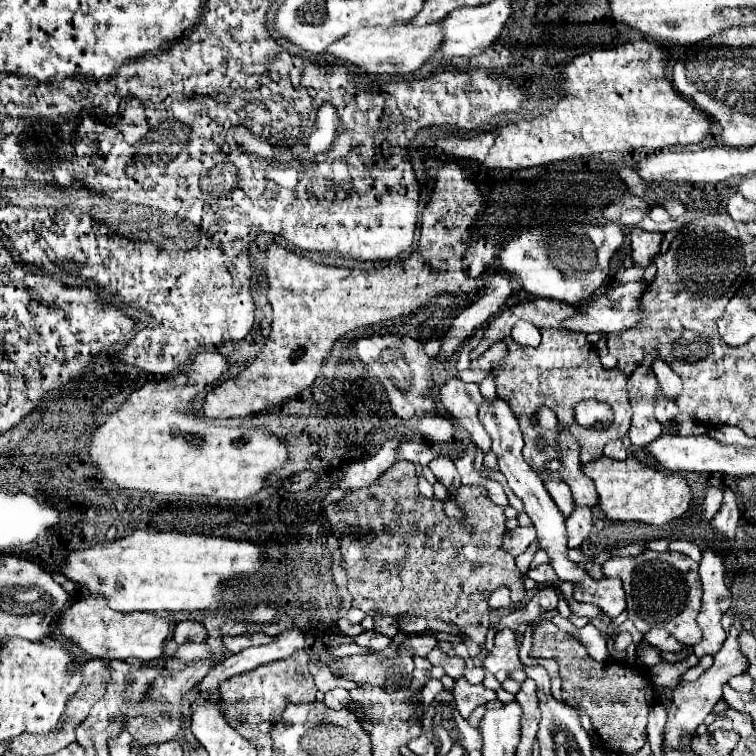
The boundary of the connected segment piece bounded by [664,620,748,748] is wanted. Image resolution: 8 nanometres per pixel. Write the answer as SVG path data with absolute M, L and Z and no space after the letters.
M736 620L728 632L728 638L726 642L722 644L722 648L712 656L714 658L714 664L702 672L702 676L696 680L696 682L682 682L680 688L674 692L674 698L672 698L672 706L668 708L668 722L666 722L666 728L664 728L664 742L670 744L672 748L678 748L680 746L680 736L684 732L688 734L694 734L696 726L702 724L706 720L706 716L712 712L712 708L716 706L716 702L722 698L722 686L738 676L738 674L746 674L748 670L748 658L742 654L740 650L740 644L738 644L738 636L740 632L744 630L742 622Z

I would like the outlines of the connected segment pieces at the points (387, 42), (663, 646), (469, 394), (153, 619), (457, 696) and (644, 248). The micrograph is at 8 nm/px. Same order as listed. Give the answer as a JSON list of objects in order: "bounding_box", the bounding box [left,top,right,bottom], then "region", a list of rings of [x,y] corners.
[{"bounding_box":[326,22,442,76],"region":[[[408,22],[396,24],[394,28],[360,28],[344,36],[342,40],[328,46],[326,52],[334,54],[336,58],[342,58],[344,62],[360,68],[362,72],[370,74],[390,74],[390,76],[404,76],[414,70],[418,70],[422,64],[426,64],[438,50],[438,44],[442,44],[442,28],[440,24],[428,24],[428,26],[412,26]]]},{"bounding_box":[644,628,686,654],"region":[[[652,628],[648,634],[644,634],[644,640],[660,650],[670,650],[674,654],[686,648],[686,646],[682,646],[682,642],[674,640],[674,636],[670,636],[670,632],[666,632],[662,628]]]},{"bounding_box":[440,378,490,454],"region":[[[458,378],[448,380],[440,390],[440,400],[444,408],[458,420],[460,426],[464,426],[470,434],[476,446],[488,454],[490,452],[490,436],[478,422],[478,408],[482,404],[482,394],[478,384],[466,384]]]},{"bounding_box":[58,594,170,660],"region":[[[90,594],[76,600],[74,606],[64,612],[58,628],[62,636],[72,640],[92,658],[126,660],[130,656],[136,656],[142,660],[154,660],[164,652],[170,620],[164,614],[152,612],[116,612],[106,604],[106,598],[102,594]]]},{"bounding_box":[454,678,496,718],"region":[[[460,678],[456,682],[456,686],[454,686],[454,702],[456,702],[458,712],[464,718],[468,718],[470,712],[476,706],[482,706],[482,704],[488,704],[488,702],[494,702],[494,700],[496,700],[496,692],[494,690],[486,690],[482,684],[474,686],[466,678]]]},{"bounding_box":[630,230,662,268],"region":[[[632,230],[630,232],[630,256],[632,262],[640,268],[648,268],[652,258],[660,252],[662,246],[662,234],[660,232],[644,232],[644,230]]]}]

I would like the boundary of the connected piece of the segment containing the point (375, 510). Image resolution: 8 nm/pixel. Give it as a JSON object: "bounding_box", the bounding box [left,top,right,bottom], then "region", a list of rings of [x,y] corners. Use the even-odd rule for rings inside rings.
{"bounding_box":[324,460,526,616],"region":[[[400,460],[382,476],[380,482],[374,482],[372,486],[366,486],[366,488],[350,490],[342,500],[326,506],[324,514],[326,514],[326,518],[330,522],[330,526],[332,526],[336,536],[340,534],[340,550],[342,550],[342,562],[344,562],[344,570],[346,570],[346,578],[348,578],[348,592],[352,594],[352,606],[364,610],[368,616],[430,616],[430,614],[434,614],[436,608],[446,608],[450,604],[448,588],[500,588],[500,586],[506,586],[510,590],[512,604],[520,604],[524,600],[524,596],[526,596],[526,588],[524,588],[524,582],[520,580],[520,572],[518,572],[518,568],[514,564],[514,558],[502,550],[502,536],[504,536],[504,522],[506,522],[504,508],[496,506],[488,498],[488,494],[484,494],[484,492],[486,490],[482,486],[460,486],[460,490],[456,492],[456,500],[466,510],[466,522],[458,522],[458,520],[448,518],[444,514],[444,510],[442,510],[444,504],[442,502],[438,502],[436,498],[426,498],[426,496],[420,494],[414,464],[406,462],[406,460]],[[466,528],[474,528],[476,536],[470,536],[470,532]],[[356,530],[370,530],[370,534],[360,538],[360,536],[356,536]]]}

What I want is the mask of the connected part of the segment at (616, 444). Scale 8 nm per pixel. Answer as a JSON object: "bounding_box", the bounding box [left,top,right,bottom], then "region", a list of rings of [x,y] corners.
{"bounding_box":[604,440,626,460],"region":[[[610,440],[610,444],[606,444],[604,448],[604,456],[614,458],[614,460],[626,460],[626,448],[622,444],[622,440]]]}

